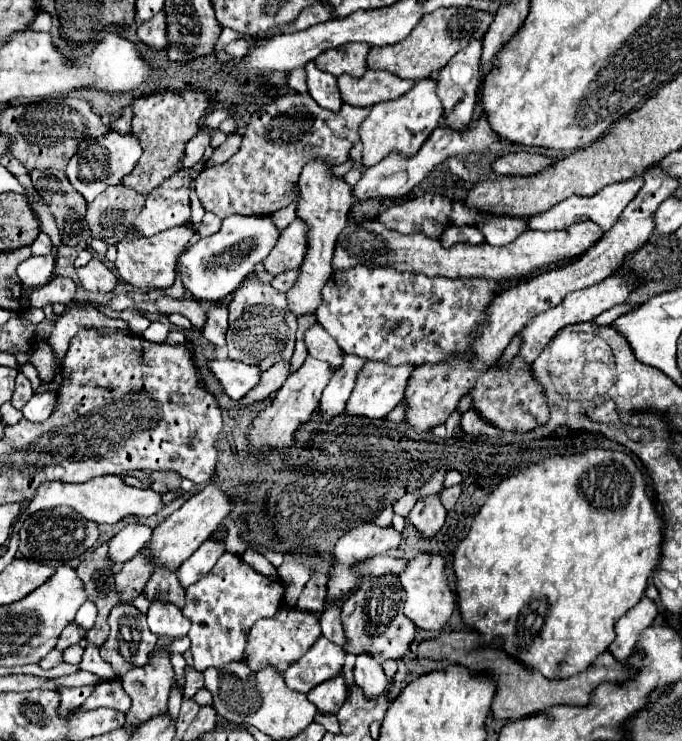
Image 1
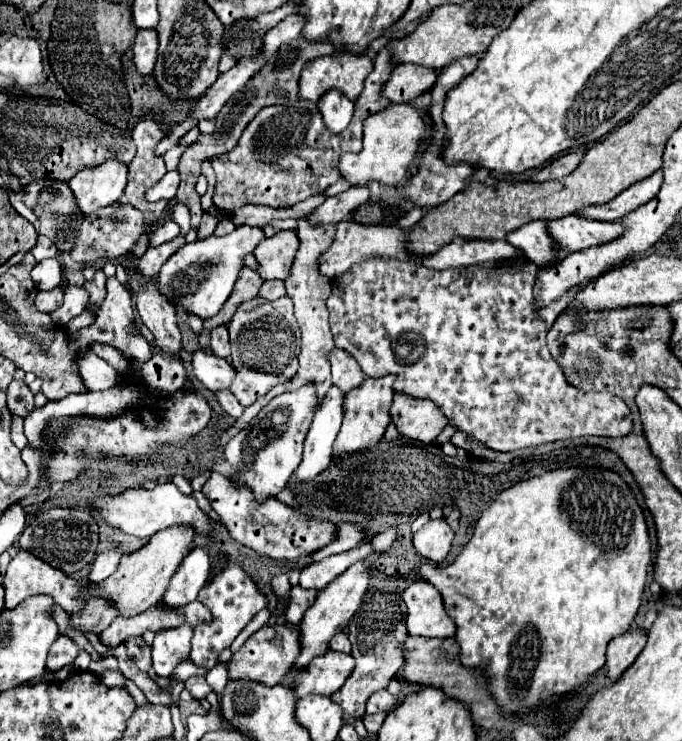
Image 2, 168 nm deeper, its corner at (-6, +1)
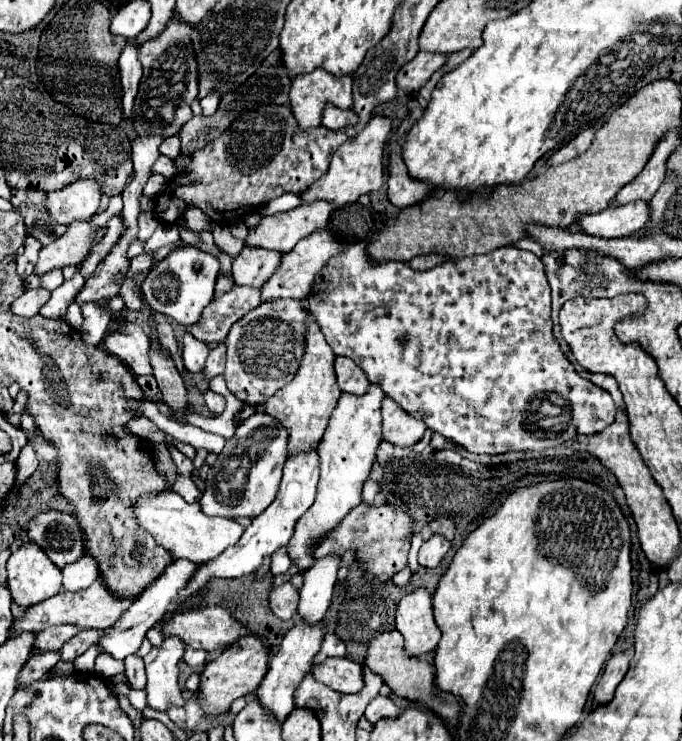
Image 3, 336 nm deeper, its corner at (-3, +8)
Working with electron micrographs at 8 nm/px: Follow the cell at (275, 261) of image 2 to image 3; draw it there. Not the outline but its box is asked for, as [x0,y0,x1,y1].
[232,248,282,288]

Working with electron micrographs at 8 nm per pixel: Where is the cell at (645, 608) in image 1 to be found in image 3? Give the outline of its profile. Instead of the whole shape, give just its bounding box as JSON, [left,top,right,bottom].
[594,652,630,706]

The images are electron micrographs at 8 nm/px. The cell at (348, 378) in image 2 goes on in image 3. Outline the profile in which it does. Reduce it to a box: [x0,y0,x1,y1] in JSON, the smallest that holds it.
[334,358,370,396]

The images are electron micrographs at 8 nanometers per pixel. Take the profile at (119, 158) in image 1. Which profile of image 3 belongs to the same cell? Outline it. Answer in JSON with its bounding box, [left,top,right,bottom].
[46,180,102,226]

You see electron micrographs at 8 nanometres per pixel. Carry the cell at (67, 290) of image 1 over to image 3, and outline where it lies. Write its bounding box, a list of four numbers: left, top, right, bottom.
[12,288,50,318]

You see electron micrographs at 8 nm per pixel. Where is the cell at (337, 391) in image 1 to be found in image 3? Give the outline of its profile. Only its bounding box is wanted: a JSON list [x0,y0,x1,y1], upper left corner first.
[146,448,318,646]

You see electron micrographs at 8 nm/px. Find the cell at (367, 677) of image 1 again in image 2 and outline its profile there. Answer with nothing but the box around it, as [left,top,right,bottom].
[365,689,395,713]

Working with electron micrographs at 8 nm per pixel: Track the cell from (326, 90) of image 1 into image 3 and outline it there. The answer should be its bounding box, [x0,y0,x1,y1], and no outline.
[322,108,358,130]

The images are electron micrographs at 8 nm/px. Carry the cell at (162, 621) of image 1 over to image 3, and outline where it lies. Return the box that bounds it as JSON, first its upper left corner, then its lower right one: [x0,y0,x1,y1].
[142,636,184,712]

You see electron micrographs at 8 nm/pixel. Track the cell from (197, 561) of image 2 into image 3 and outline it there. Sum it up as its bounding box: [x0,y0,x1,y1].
[96,560,198,660]

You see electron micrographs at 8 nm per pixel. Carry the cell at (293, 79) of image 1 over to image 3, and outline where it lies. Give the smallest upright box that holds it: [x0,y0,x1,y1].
[290,68,352,130]

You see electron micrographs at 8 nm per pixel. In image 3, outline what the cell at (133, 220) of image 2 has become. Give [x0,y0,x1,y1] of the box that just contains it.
[34,222,96,276]

